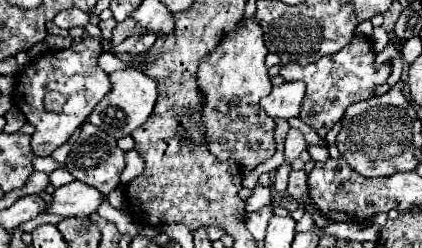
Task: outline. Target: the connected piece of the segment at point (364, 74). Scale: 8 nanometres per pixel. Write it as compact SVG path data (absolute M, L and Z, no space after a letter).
M354 35L354 39L344 49L340 49L338 53L326 55L326 57L318 59L316 63L308 63L304 67L298 63L282 65L280 75L284 77L284 81L300 79L306 83L306 97L304 97L300 117L320 137L324 137L342 119L348 105L370 99L374 93L374 87L386 83L388 75L392 73L392 65L390 65L390 61L386 61L384 65L374 67L374 59L376 59L376 53L374 53L372 41L368 37Z

